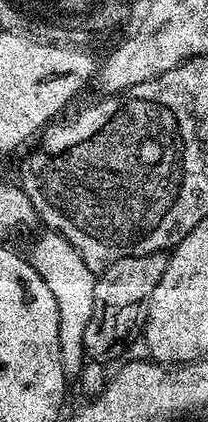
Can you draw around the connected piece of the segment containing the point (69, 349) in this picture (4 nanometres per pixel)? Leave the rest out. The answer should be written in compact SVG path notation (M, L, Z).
M46 232L46 235L28 254L34 271L48 284L52 296L56 296L56 308L60 308L60 356L67 376L81 375L86 349L84 348L84 328L88 328L88 320L94 315L94 283L95 271L84 264L80 252L67 238L57 232Z

